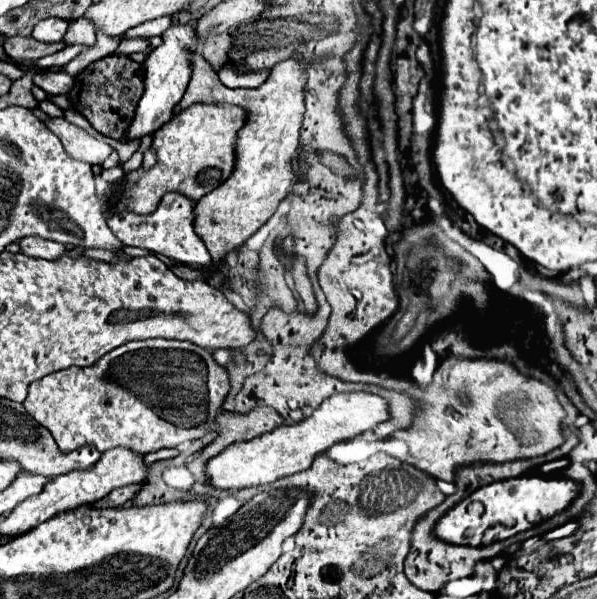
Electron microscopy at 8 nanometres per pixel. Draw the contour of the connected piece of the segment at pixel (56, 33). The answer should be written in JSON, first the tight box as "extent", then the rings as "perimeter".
{"extent":[33,18,69,42],"perimeter":[[[47,18],[41,20],[33,29],[33,38],[41,42],[61,42],[63,34],[67,32],[69,22],[59,18]]]}

